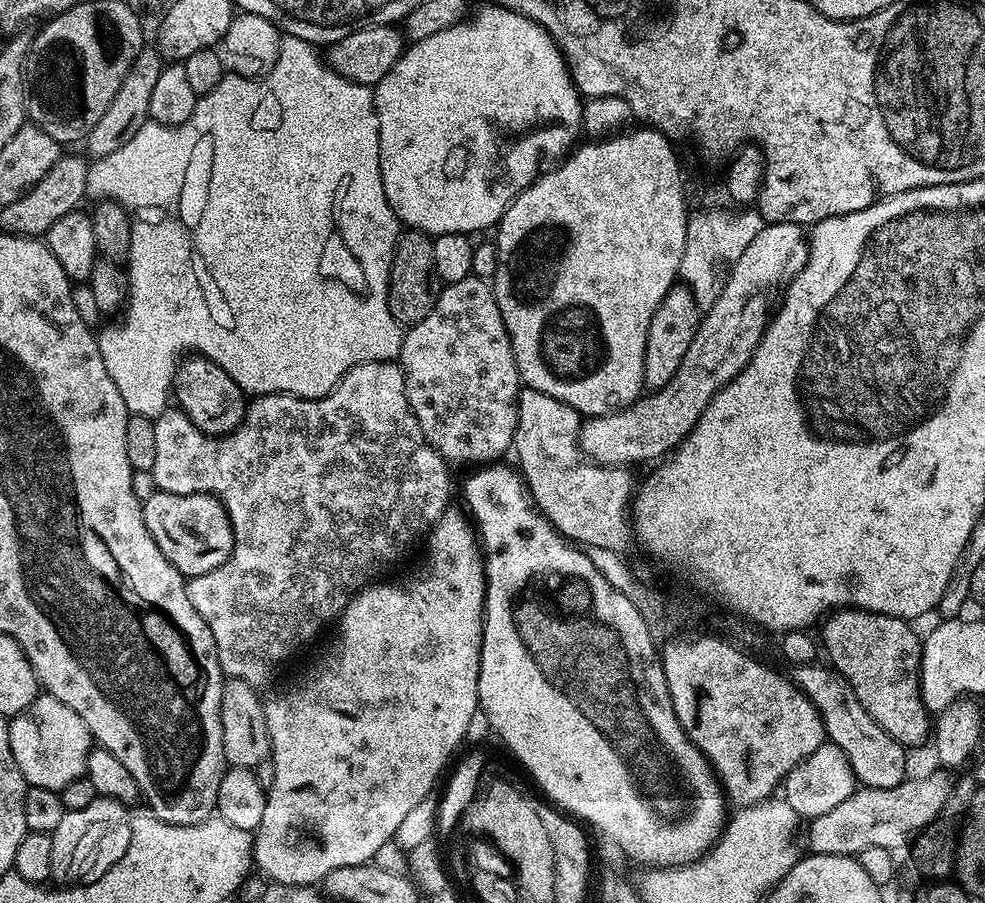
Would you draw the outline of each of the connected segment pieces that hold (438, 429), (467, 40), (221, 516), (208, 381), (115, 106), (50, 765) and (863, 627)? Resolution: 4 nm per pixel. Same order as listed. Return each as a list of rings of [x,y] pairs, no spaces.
[[[467,276],[462,278],[462,282],[454,282],[453,284],[444,284],[439,289],[434,306],[430,310],[430,314],[426,314],[426,318],[422,318],[422,322],[411,325],[405,331],[404,341],[400,347],[400,355],[398,363],[404,381],[406,382],[406,398],[410,402],[410,410],[414,414],[414,418],[418,418],[418,426],[422,430],[422,434],[426,438],[426,442],[430,442],[430,446],[438,453],[449,465],[455,464],[476,464],[472,466],[487,466],[493,462],[499,461],[504,451],[512,448],[512,439],[516,433],[518,426],[518,400],[520,398],[520,389],[522,381],[520,379],[520,371],[516,365],[514,358],[514,350],[512,349],[512,339],[506,330],[506,322],[502,322],[502,310],[498,310],[498,302],[493,285],[486,280],[480,280],[477,276]]]
[[[499,6],[486,9],[478,20],[470,20],[455,24],[430,38],[409,43],[397,64],[374,85],[376,117],[380,127],[382,190],[386,190],[386,198],[401,225],[418,232],[427,232],[433,238],[455,232],[473,234],[472,232],[480,232],[483,228],[495,229],[504,216],[504,211],[512,204],[512,199],[531,186],[532,181],[541,175],[540,163],[543,160],[559,161],[577,143],[576,135],[581,135],[582,132],[582,97],[573,85],[564,55],[560,53],[559,46],[552,41],[552,35],[520,12],[512,12]]]
[[[157,490],[144,505],[144,525],[156,537],[158,550],[185,578],[201,576],[226,562],[232,553],[232,523],[224,503],[208,492],[202,494],[170,494]]]
[[[199,354],[181,359],[176,369],[174,400],[180,403],[177,405],[188,415],[190,422],[207,436],[227,436],[244,420],[246,393],[230,374],[226,374],[226,370],[222,370],[222,366]]]
[[[145,46],[134,58],[132,69],[126,74],[126,78],[122,78],[122,86],[118,86],[118,94],[114,94],[114,102],[110,102],[110,106],[106,106],[106,114],[102,114],[102,118],[98,118],[98,122],[88,131],[86,137],[86,145],[93,153],[93,157],[99,158],[106,154],[114,154],[114,150],[118,150],[126,142],[130,142],[130,138],[134,138],[134,134],[138,134],[138,130],[144,124],[149,123],[150,117],[150,97],[154,90],[154,85],[158,82],[158,74],[162,74],[162,70],[166,67],[166,60],[163,55],[155,47]]]
[[[47,694],[37,695],[31,706],[11,717],[8,729],[14,762],[18,762],[18,770],[22,770],[24,781],[31,787],[59,792],[74,778],[85,775],[84,767],[94,741],[86,722],[66,702],[58,702],[58,698]]]
[[[861,608],[833,611],[823,624],[824,629],[818,635],[823,655],[824,652],[828,655],[827,663],[854,690],[866,714],[899,744],[911,746],[924,739],[925,743],[930,736],[930,713],[920,697],[922,640],[916,637],[912,629],[915,627],[907,620],[864,612]]]

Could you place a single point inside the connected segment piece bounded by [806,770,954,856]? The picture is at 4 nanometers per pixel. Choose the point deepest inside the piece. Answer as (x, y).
(889, 817)

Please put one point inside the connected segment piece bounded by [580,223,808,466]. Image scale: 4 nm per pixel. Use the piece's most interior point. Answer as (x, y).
(729, 332)

